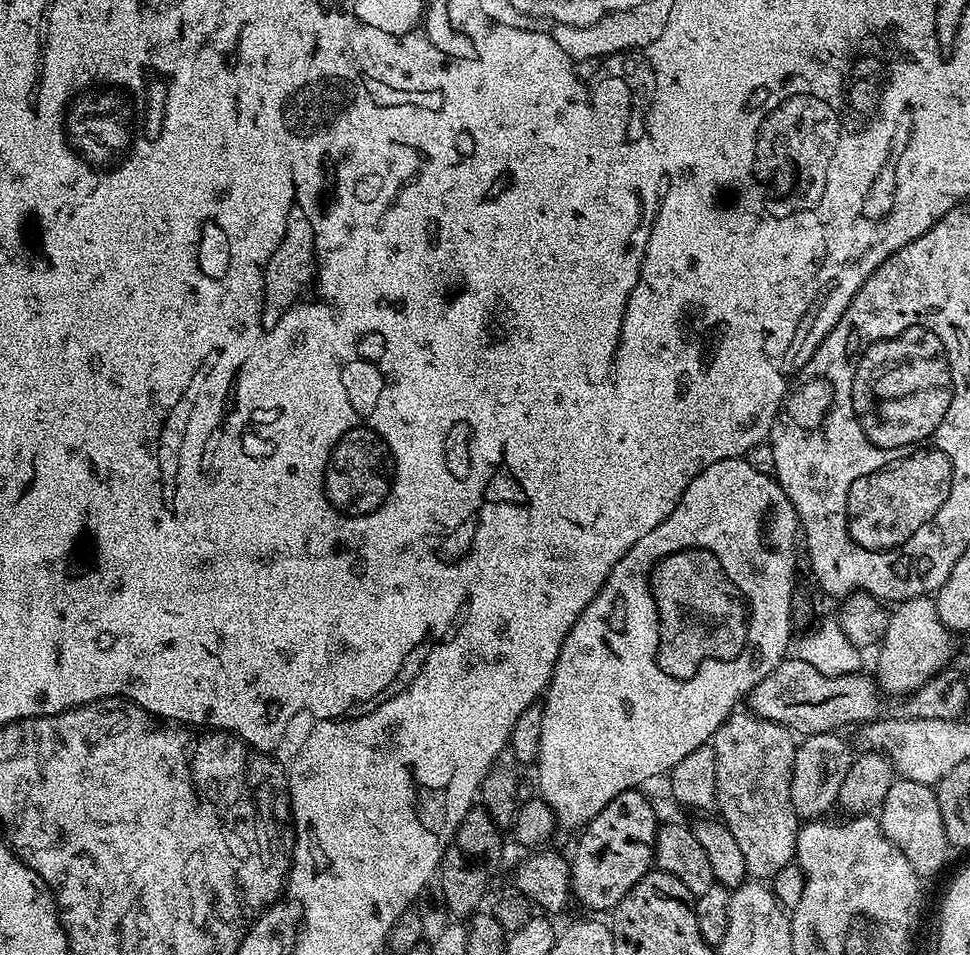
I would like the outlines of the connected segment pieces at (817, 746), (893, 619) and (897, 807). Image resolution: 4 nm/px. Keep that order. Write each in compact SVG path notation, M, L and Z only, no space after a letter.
M823 732L813 736L805 736L796 745L792 781L790 782L790 798L793 813L801 816L801 821L819 820L827 817L833 807L837 807L842 782L846 779L846 770L850 770L854 759L854 751L843 740L843 735L836 732Z
M919 596L903 600L891 609L884 635L879 641L874 679L885 693L907 697L949 667L952 660L953 633L938 618L935 599Z
M903 778L893 779L884 803L878 809L878 819L886 838L906 854L917 876L932 876L947 862L950 853L948 835L942 826L942 812L935 791L929 785Z

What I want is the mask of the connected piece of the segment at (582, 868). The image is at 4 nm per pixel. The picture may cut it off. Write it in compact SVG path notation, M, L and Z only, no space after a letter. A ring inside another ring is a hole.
M640 790L618 794L579 833L580 841L570 855L573 897L596 912L611 913L632 887L653 871L657 827L657 812Z

